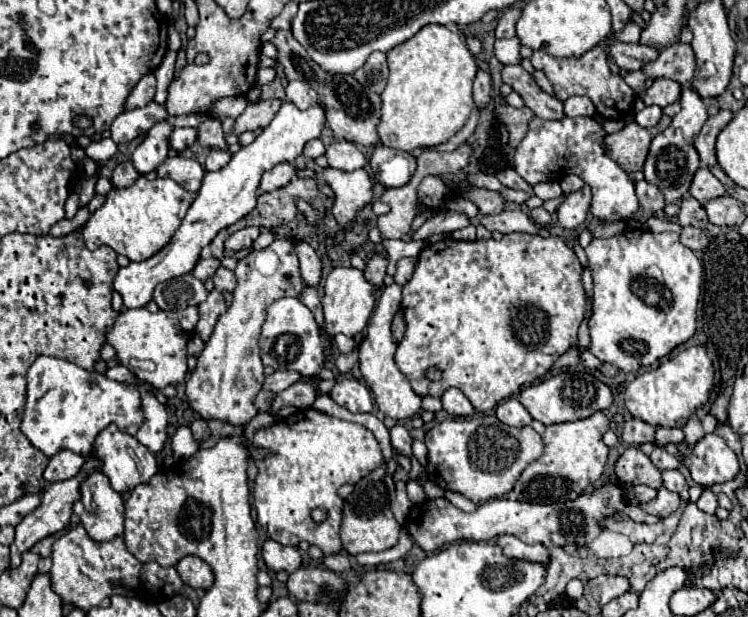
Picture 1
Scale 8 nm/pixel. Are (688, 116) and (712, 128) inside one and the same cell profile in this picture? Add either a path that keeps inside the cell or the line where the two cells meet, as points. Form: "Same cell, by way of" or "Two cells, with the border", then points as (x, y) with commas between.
Two cells, with the border (700, 166), (700, 157), (695, 149), (694, 140), (701, 132), (703, 125), (708, 121), (708, 117)

